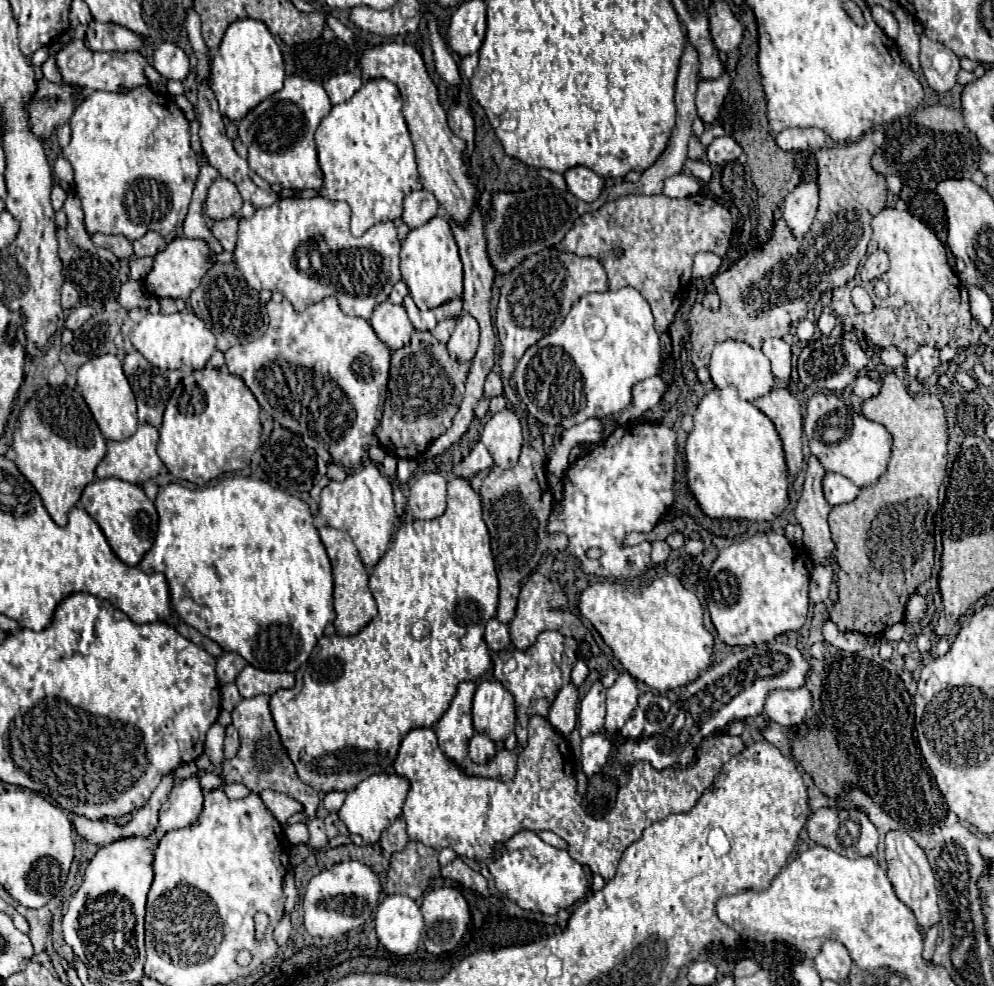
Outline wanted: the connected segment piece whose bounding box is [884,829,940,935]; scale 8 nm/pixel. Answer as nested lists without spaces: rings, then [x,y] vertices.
[[[894,829],[888,831],[884,837],[886,843],[886,875],[894,887],[894,893],[900,901],[904,901],[916,915],[918,925],[922,935],[926,935],[926,929],[932,925],[940,923],[940,911],[938,911],[938,893],[936,893],[936,883],[934,883],[934,873],[932,867],[928,863],[928,857],[924,853],[924,849],[912,839],[910,833]]]

